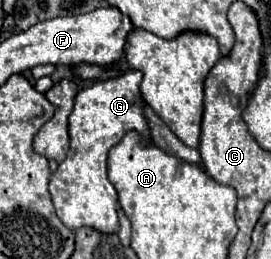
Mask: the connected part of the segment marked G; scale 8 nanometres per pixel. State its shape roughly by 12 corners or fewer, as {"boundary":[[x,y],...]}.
{"boundary":[[141,73],[75,95],[49,193],[69,229],[117,233],[107,153],[149,139]]}

